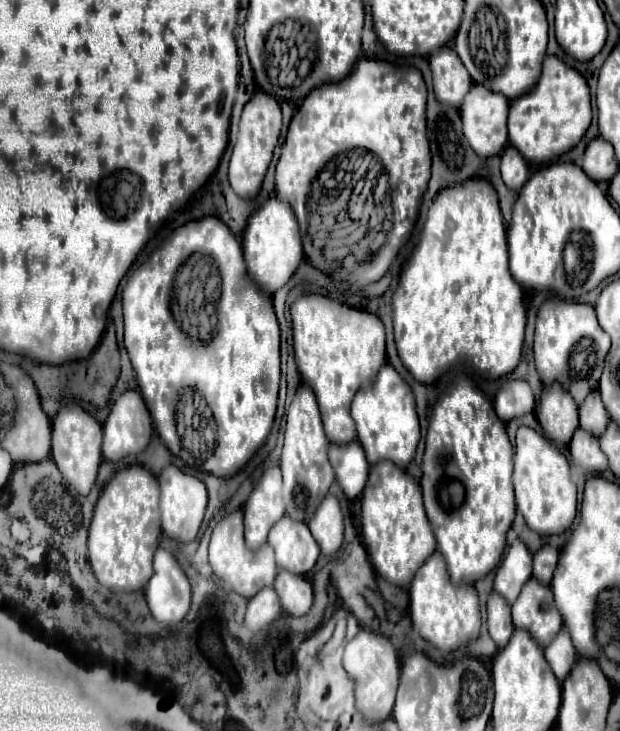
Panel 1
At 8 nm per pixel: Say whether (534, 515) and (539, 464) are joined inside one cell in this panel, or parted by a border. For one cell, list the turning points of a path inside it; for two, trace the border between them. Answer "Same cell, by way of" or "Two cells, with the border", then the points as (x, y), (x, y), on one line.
Same cell, by way of (536, 490)

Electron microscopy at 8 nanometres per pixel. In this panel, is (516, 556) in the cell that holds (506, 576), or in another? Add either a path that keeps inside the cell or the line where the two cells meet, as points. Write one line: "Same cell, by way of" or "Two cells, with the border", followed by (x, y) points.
Same cell, by way of (511, 566)

